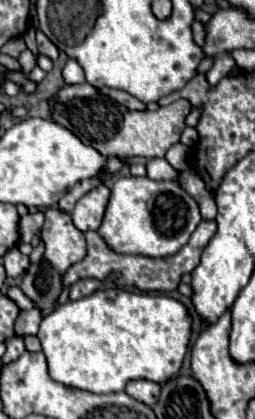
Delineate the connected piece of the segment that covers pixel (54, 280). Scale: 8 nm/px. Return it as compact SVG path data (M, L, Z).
M48 209L44 213L46 221L42 225L42 239L44 239L44 255L38 263L30 265L22 283L20 283L20 289L24 291L24 295L34 303L36 309L42 311L42 317L50 315L56 307L58 307L58 297L64 289L64 283L62 283L62 273L66 273L74 263L82 261L84 255L86 255L86 241L84 241L84 233L82 231L76 231L72 219L68 213L60 213L58 209Z

